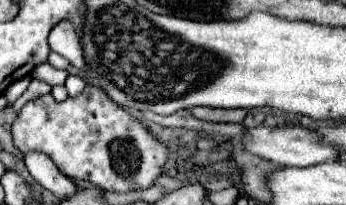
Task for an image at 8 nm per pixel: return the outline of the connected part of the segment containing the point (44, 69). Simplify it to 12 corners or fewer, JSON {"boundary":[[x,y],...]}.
{"boundary":[[41,64],[31,78],[51,86],[65,84],[67,70],[57,70],[51,64]]}

